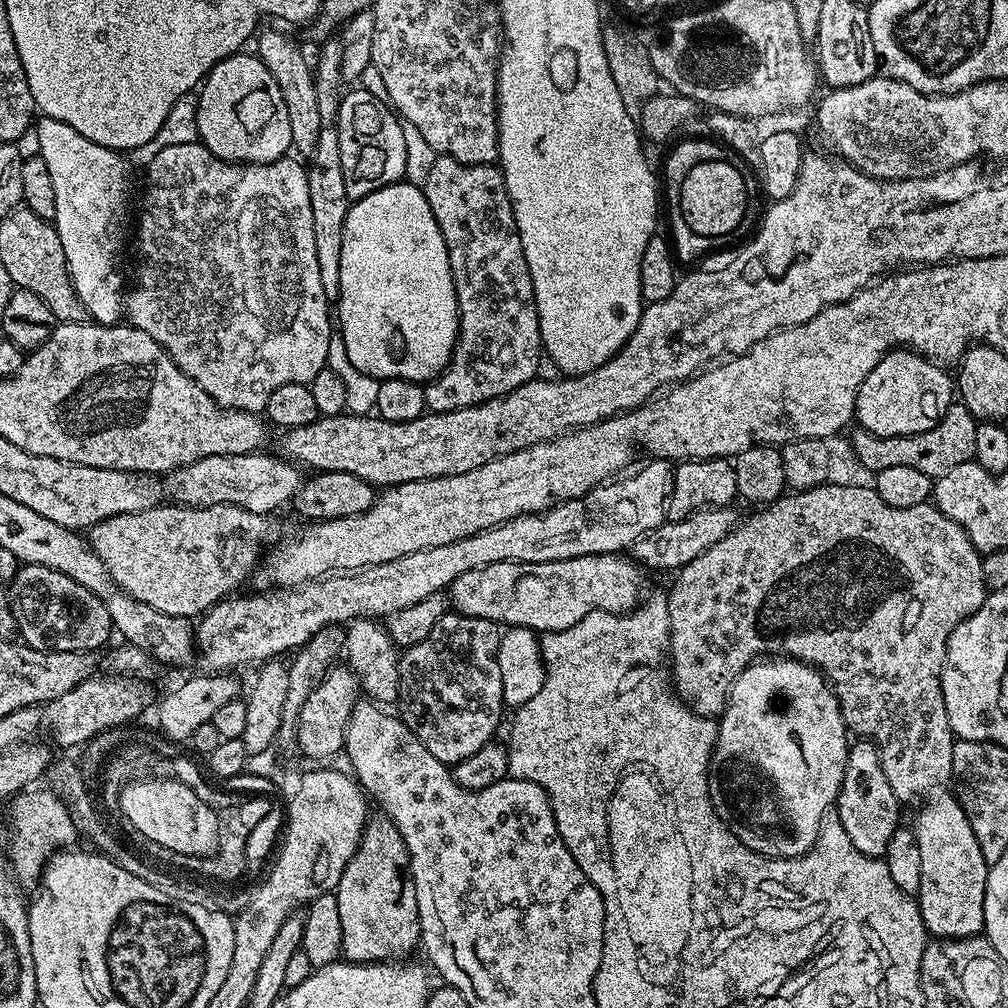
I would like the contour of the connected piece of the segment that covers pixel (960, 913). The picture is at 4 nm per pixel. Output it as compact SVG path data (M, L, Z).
M940 790L935 793L936 798L932 799L926 807L916 816L916 824L914 823L914 831L918 838L918 855L922 857L922 882L918 893L918 903L920 905L920 913L922 914L922 922L924 929L933 937L943 938L945 940L961 940L967 936L978 936L984 930L984 903L986 902L986 878L988 877L989 865L986 858L982 858L982 850L978 850L978 838L974 838L974 830L970 830L970 822L966 822L966 814L962 810L962 806L957 802L955 795L951 791Z

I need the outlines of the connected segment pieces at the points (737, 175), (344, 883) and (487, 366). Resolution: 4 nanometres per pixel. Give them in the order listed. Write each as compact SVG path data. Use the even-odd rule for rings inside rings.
M706 159L690 170L679 193L684 201L686 226L707 236L727 238L748 212L748 184L736 164L725 160Z
M383 814L373 815L364 826L360 848L350 858L342 878L334 885L338 914L342 921L342 956L356 964L400 962L421 947L418 898L414 894L412 871L408 869L408 847L394 821Z
M437 155L433 168L422 185L424 197L434 214L434 222L438 222L438 230L442 230L442 238L446 242L446 254L452 271L454 290L458 298L460 311L460 335L456 337L456 345L452 351L450 362L435 380L424 384L424 407L428 412L453 412L466 406L481 404L512 392L518 386L537 379L542 361L542 345L540 343L540 327L538 326L538 306L534 298L534 282L530 278L530 266L526 266L526 254L522 254L522 238L518 234L518 226L514 222L514 210L510 202L510 194L506 190L504 176L496 164L463 164L450 156Z

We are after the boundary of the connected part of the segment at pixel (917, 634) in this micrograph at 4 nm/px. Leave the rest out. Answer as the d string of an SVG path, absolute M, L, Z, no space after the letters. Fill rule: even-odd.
M830 483L820 484L817 488L811 488L805 492L792 492L775 500L772 504L765 504L753 516L748 516L739 521L736 527L726 534L721 541L715 542L704 553L698 554L693 561L686 566L682 566L675 573L676 581L672 584L672 589L667 589L666 599L668 601L668 646L667 651L670 653L670 684L677 696L688 705L689 708L699 714L699 716L719 717L723 712L725 704L728 702L728 695L732 689L732 684L747 670L749 664L759 661L761 658L787 658L790 660L800 660L804 664L811 664L816 671L821 672L828 685L832 688L832 692L838 698L838 706L842 710L842 718L844 725L847 726L849 733L853 737L863 738L872 741L876 745L876 749L880 752L880 765L882 771L886 774L886 782L890 782L890 790L894 790L894 794L900 799L901 805L908 806L911 800L919 798L923 792L931 793L933 790L939 789L941 786L947 785L952 780L952 745L954 737L952 727L950 726L950 718L946 718L946 702L942 698L942 666L946 658L946 642L950 638L950 634L954 630L954 626L961 624L966 618L970 618L970 614L974 614L982 606L986 589L982 582L982 562L980 561L981 552L975 548L970 542L970 538L966 534L966 530L962 530L962 526L958 526L958 522L954 522L950 518L946 518L946 514L942 514L936 509L935 503L927 502L924 504L909 506L906 509L899 509L895 506L888 506L876 493L874 488L863 489L857 486L838 486Z

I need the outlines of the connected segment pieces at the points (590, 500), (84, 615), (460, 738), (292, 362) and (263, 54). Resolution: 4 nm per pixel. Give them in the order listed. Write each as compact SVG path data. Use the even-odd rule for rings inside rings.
M654 459L647 463L633 476L591 488L585 496L561 500L544 512L527 512L458 542L446 542L446 546L423 548L369 568L321 576L295 588L273 587L261 596L225 598L199 617L194 628L195 651L212 667L209 669L234 670L238 664L255 665L279 657L287 648L298 649L320 628L361 618L387 618L394 610L406 610L414 602L443 593L466 570L478 570L494 562L554 562L604 552L623 553L666 520L674 464Z
M26 564L16 569L16 577L12 579L10 589L10 599L12 602L12 622L15 631L20 632L19 639L23 643L29 644L34 650L42 650L43 652L96 652L108 640L108 635L113 635L114 629L112 619L106 610L106 606L94 594L90 594L90 590L86 590L86 586L82 586L78 582L74 582L74 578L66 578L66 574L62 574L58 570L50 570L50 566L38 566L37 564Z
M452 610L444 615L422 638L422 642L411 644L403 649L400 658L400 694L398 697L399 715L404 725L416 735L438 758L438 762L455 766L462 758L470 758L477 750L482 750L493 739L496 727L500 724L500 715L506 712L504 691L502 690L502 670L498 670L498 646L501 629L486 618L462 616Z
M193 142L193 144L168 144L165 148L160 148L152 156L152 161L148 164L148 177L144 180L144 201L140 204L140 225L135 225L134 236L136 232L136 285L129 287L126 292L126 320L131 327L142 330L158 342L170 354L170 358L210 398L214 398L216 404L224 408L233 408L239 412L263 413L270 402L270 394L278 390L278 386L286 386L286 382L298 382L299 384L311 385L314 374L318 374L328 363L328 351L330 350L330 334L334 330L334 316L328 313L330 302L326 298L326 290L322 290L322 278L318 275L318 253L314 247L314 218L310 211L310 186L308 185L307 167L299 159L291 155L281 156L279 160L269 164L245 164L243 162L233 162L230 160L219 160L215 154L210 151L205 144Z
M264 32L259 33L255 41L255 51L260 60L274 74L278 82L278 88L282 90L282 102L286 102L286 114L290 114L290 138L292 139L292 148L295 155L300 158L307 158L314 154L314 146L318 146L318 130L322 130L322 117L318 114L318 90L316 89L316 77L314 75L313 65L310 60L304 57L304 52L287 36L284 32Z

